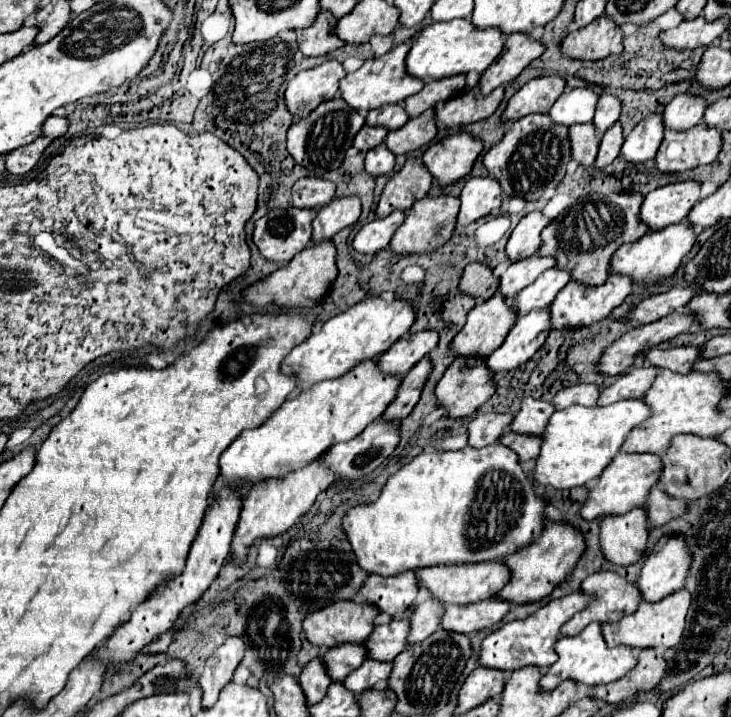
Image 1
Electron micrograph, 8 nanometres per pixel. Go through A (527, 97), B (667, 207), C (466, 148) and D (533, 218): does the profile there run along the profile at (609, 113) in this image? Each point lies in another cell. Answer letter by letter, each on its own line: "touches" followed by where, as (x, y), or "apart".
A: apart
B: apart
C: apart
D: apart

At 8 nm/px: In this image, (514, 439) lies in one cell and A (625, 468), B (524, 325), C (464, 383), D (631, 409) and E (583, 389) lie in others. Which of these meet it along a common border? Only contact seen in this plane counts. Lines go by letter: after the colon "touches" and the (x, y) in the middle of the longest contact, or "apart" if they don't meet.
A: apart
B: apart
C: apart
D: touches (540, 446)
E: apart

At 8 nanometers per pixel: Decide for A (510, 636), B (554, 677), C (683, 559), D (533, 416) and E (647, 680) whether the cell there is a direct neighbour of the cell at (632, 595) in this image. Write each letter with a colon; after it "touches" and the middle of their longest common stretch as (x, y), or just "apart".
A: touches (579, 610)
B: touches (582, 629)
C: touches (639, 589)
D: apart
E: apart

